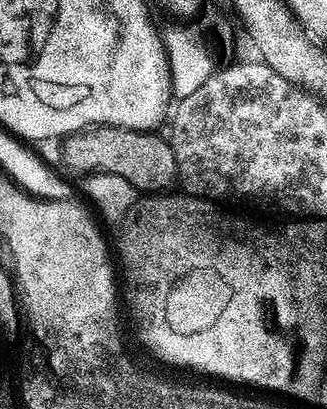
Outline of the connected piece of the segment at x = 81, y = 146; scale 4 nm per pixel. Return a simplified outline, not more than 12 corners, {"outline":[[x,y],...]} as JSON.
{"outline":[[94,126],[59,152],[73,169],[123,176],[137,192],[178,181],[172,141]]}

